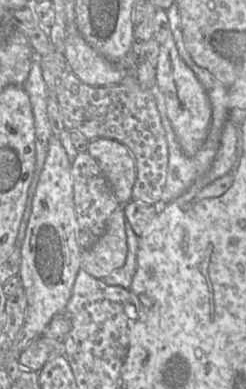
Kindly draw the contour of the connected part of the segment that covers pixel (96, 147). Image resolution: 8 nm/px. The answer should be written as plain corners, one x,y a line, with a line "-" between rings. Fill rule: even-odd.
97,138
89,141
88,153
99,164
119,203
131,201
136,180
136,162
131,151
116,140

